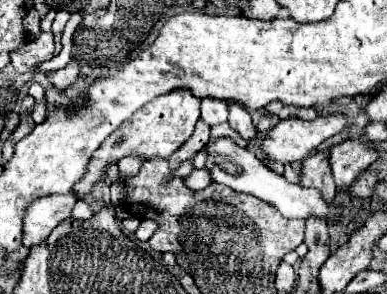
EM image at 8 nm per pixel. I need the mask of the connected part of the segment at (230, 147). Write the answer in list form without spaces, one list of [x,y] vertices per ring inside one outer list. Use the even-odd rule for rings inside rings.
[[[228,137],[210,139],[205,147],[208,151],[206,169],[210,171],[210,177],[214,183],[220,183],[220,185],[226,185],[238,193],[250,193],[262,201],[268,201],[284,217],[294,217],[294,219],[316,217],[316,219],[334,221],[334,223],[342,221],[342,209],[332,203],[324,203],[322,193],[318,189],[306,189],[306,187],[288,183],[284,179],[284,175],[276,175],[272,169],[262,165],[262,161],[258,161],[258,157],[252,151],[238,147],[232,139],[228,139]]]

